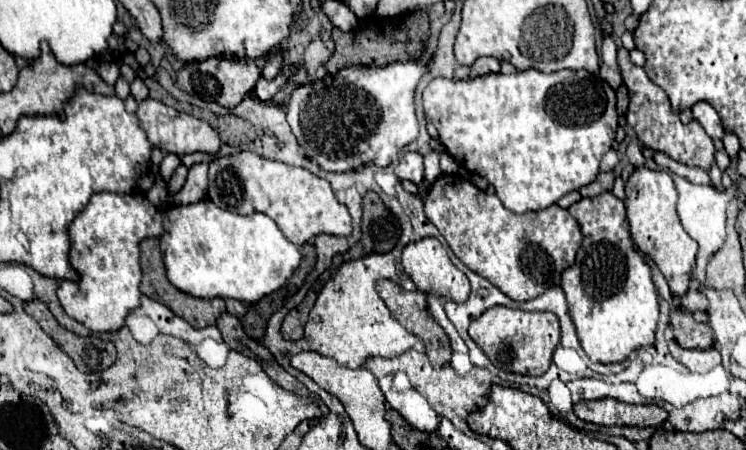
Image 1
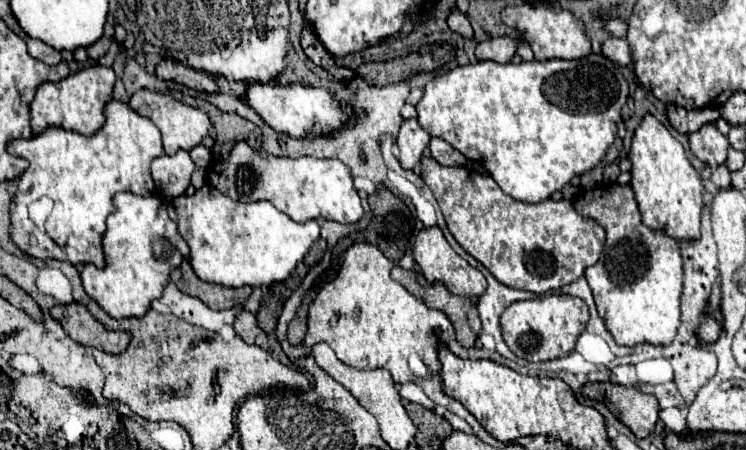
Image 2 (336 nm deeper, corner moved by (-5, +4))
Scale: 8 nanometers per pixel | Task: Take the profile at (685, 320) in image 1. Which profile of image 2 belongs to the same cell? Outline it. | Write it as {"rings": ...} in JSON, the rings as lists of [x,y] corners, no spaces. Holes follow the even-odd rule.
{"rings":[[[706,318],[702,324],[700,324],[700,330],[698,330],[698,336],[704,344],[710,344],[710,342],[716,342],[718,336],[720,336],[720,326],[714,318]]]}

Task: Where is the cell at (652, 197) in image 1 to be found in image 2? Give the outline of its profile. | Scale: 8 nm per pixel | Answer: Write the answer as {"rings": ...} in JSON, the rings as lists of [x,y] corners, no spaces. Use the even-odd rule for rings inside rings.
{"rings":[[[646,114],[634,132],[632,148],[628,154],[632,162],[632,182],[636,202],[642,212],[642,222],[652,230],[664,230],[668,236],[696,240],[700,236],[700,210],[704,184],[694,166],[686,160],[682,144],[658,122],[652,114]]]}

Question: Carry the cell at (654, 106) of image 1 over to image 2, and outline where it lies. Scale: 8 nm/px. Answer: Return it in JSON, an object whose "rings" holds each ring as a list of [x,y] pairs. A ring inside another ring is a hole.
{"rings":[[[706,124],[690,134],[690,150],[710,168],[716,168],[726,162],[728,148],[730,148],[728,138],[720,134],[714,124]]]}

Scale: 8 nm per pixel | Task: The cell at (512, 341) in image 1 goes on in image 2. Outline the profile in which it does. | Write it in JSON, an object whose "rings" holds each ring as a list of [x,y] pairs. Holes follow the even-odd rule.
{"rings":[[[552,294],[510,304],[502,314],[502,334],[516,356],[530,362],[544,362],[568,356],[574,350],[578,336],[584,332],[588,318],[590,312],[584,300],[566,294]]]}

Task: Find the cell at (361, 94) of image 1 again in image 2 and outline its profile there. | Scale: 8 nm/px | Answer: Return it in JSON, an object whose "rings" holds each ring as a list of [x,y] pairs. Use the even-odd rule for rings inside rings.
{"rings":[[[248,84],[244,92],[244,102],[276,132],[284,132],[292,138],[316,138],[320,134],[334,132],[348,122],[348,114],[324,88],[280,86],[280,84]]]}

